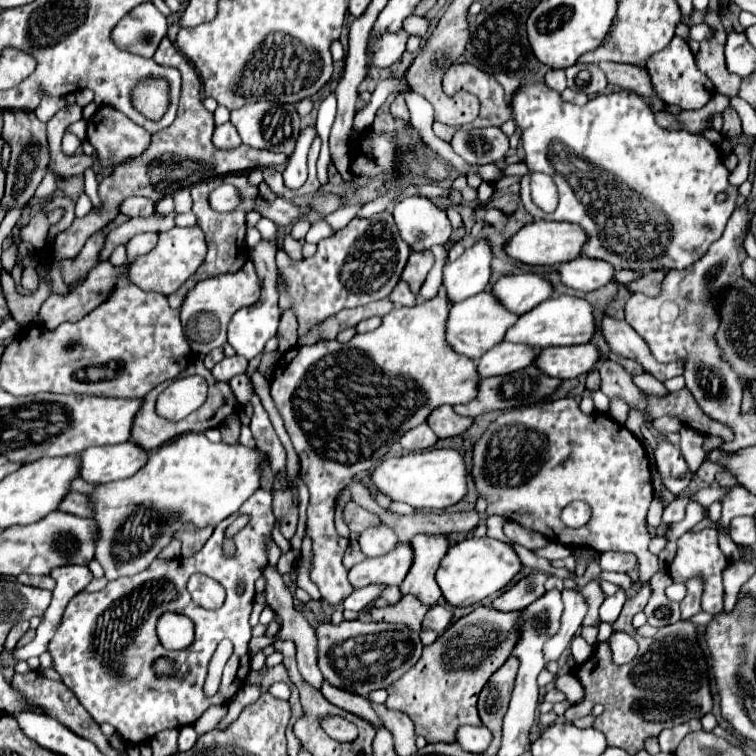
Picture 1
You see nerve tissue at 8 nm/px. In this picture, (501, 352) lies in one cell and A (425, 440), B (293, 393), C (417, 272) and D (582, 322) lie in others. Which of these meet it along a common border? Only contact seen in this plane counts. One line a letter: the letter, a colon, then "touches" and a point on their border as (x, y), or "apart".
A: apart
B: touches (477, 370)
C: apart
D: touches (522, 343)

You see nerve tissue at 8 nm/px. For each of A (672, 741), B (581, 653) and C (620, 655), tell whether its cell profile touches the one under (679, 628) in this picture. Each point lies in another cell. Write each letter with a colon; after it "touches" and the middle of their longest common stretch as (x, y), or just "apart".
A: touches (679, 724)
B: touches (587, 659)
C: touches (610, 650)

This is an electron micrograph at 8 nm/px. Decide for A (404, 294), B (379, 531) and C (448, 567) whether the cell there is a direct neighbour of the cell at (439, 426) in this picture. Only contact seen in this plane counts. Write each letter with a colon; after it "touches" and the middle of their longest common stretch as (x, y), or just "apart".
A: apart
B: apart
C: apart

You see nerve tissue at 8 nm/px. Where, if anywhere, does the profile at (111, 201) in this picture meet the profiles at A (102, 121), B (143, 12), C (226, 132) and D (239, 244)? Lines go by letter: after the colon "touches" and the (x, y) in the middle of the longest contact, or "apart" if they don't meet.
A: touches (136, 156)
B: touches (159, 45)
C: touches (220, 148)
D: touches (219, 176)

